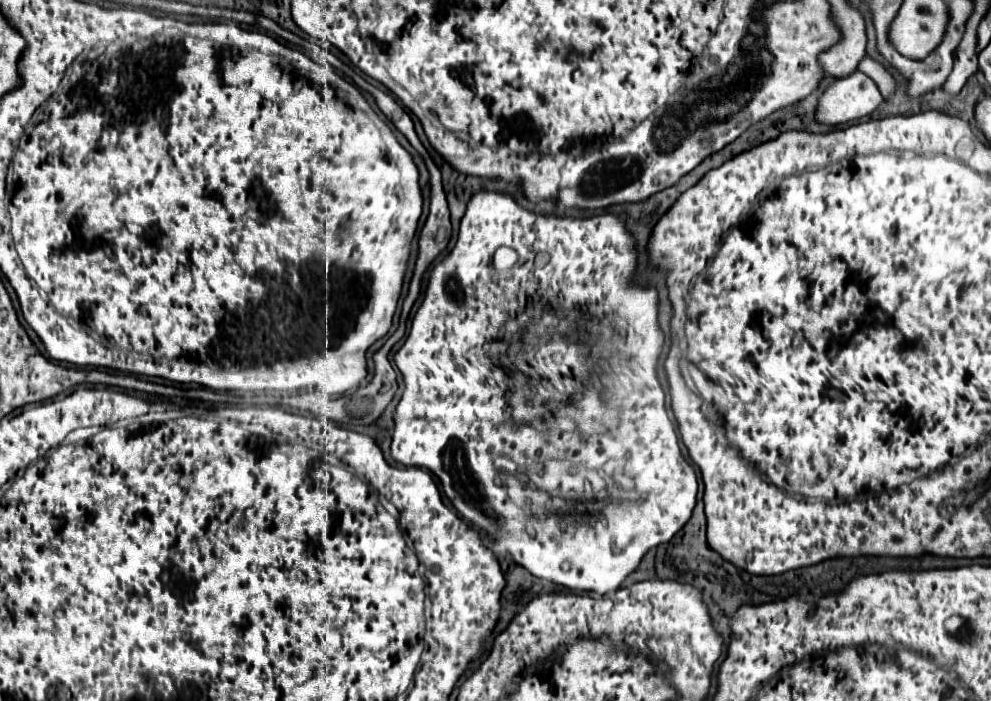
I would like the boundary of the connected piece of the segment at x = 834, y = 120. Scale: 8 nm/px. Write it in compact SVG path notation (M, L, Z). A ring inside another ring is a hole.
M857 70L825 88L825 92L819 96L815 120L829 126L845 124L871 114L881 102L883 96L879 94L875 82Z

